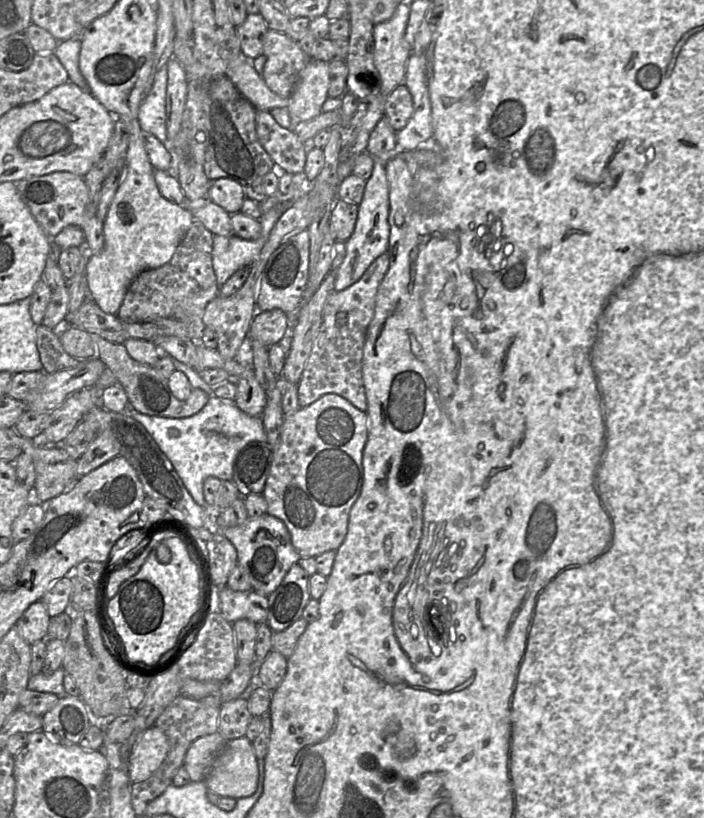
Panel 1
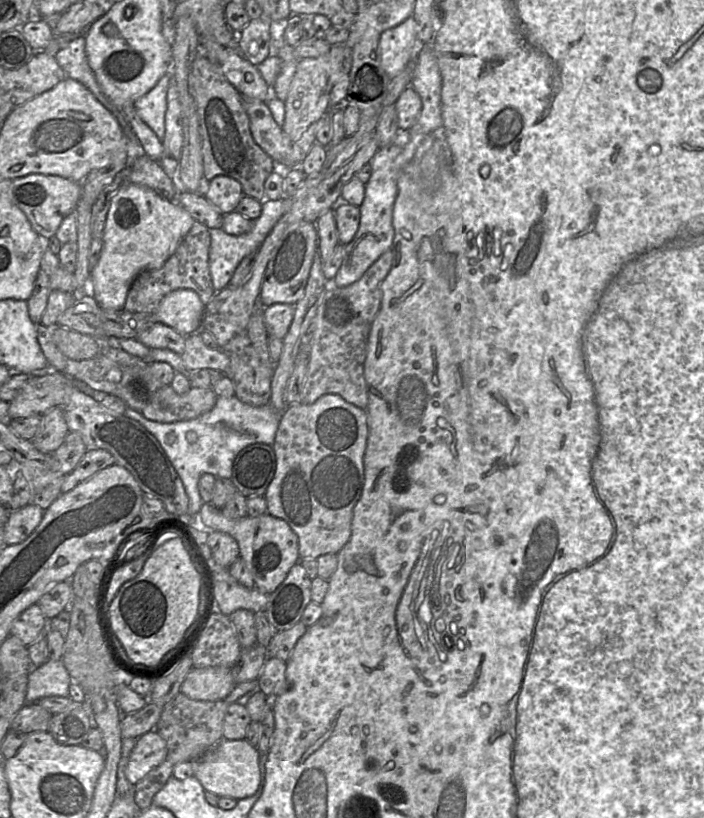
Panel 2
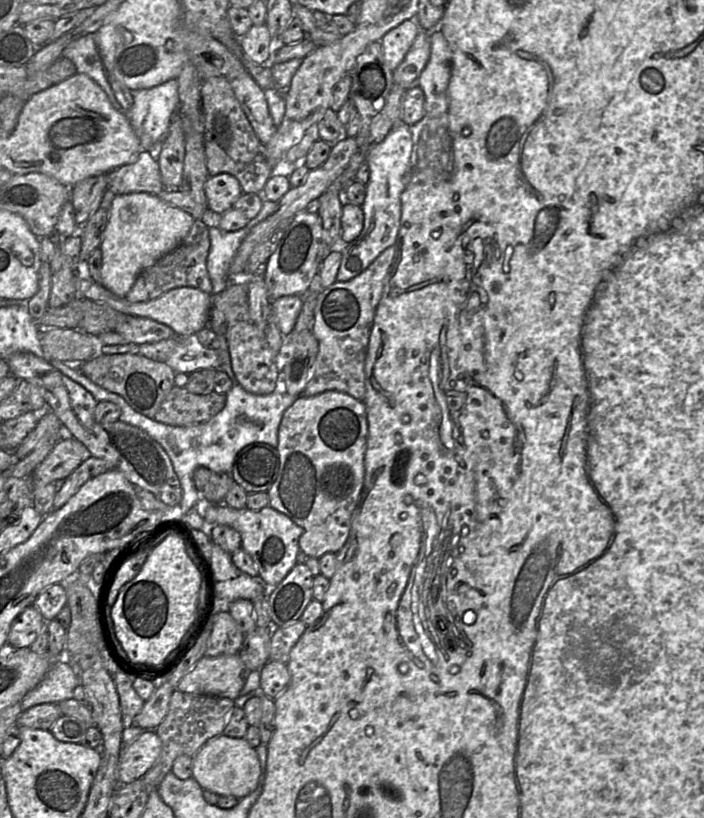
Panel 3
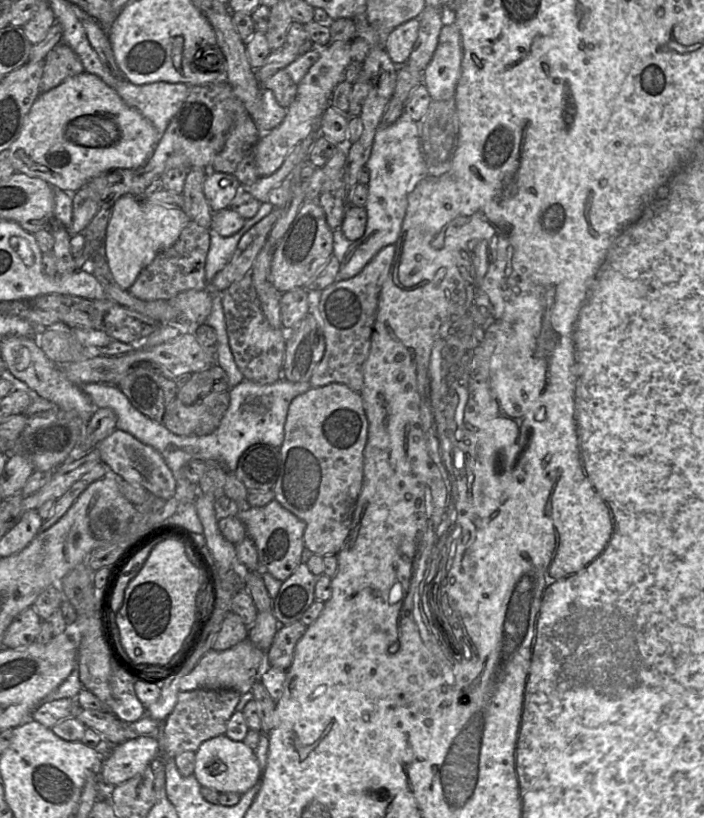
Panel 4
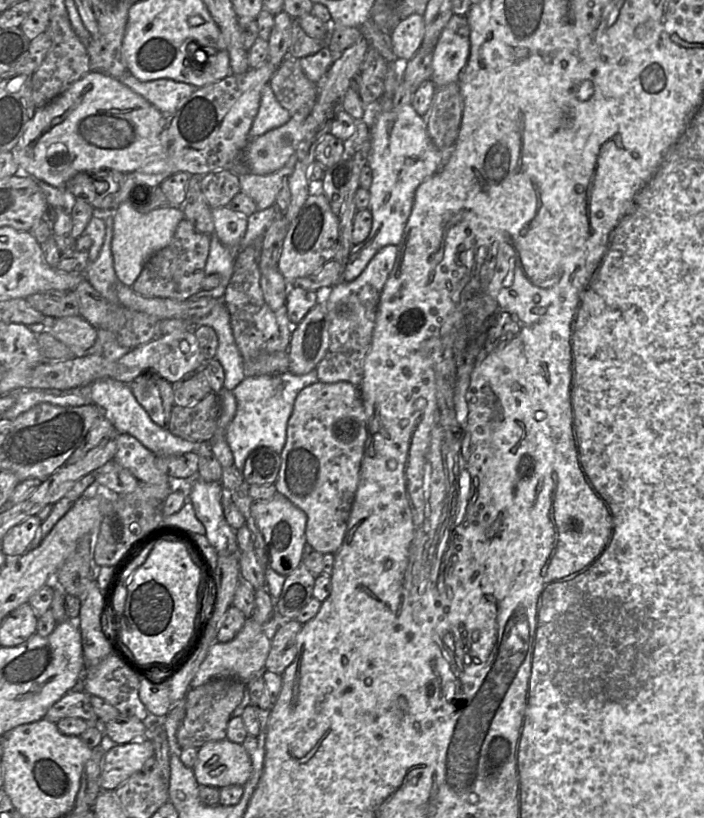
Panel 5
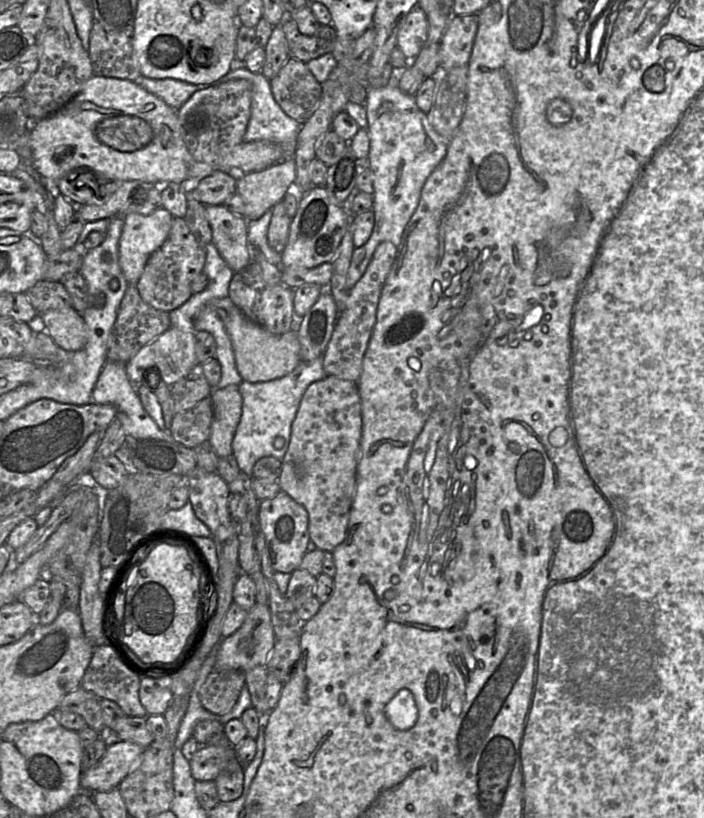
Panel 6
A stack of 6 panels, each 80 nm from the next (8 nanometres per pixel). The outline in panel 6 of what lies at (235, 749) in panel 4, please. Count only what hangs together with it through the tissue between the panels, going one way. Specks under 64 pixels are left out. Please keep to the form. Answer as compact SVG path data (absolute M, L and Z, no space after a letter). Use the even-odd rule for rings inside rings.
M201 745L190 762L193 778L198 781L214 781L225 760L225 749L216 745Z

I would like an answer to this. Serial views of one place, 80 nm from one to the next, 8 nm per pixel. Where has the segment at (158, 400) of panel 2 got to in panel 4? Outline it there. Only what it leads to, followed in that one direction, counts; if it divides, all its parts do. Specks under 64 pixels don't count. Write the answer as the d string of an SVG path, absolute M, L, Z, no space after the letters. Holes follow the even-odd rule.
M211 391L191 405L185 405L174 398L167 405L161 423L179 436L209 435L220 425L229 404L228 391Z

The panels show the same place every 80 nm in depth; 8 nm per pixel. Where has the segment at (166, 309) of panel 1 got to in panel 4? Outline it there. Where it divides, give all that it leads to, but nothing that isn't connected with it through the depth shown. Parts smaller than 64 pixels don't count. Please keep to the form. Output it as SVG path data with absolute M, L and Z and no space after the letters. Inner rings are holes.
M190 221L182 230L178 240L159 253L144 267L128 289L130 294L141 300L169 300L187 290L214 290L205 277L205 264L210 247L209 229Z

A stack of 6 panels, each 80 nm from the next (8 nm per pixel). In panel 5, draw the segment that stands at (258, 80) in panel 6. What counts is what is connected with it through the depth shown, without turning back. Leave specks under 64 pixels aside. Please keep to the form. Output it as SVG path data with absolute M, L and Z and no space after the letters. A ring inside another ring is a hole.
M267 83L262 89L259 109L249 131L249 138L254 139L269 130L278 128L288 122L290 118L291 114L281 106Z

